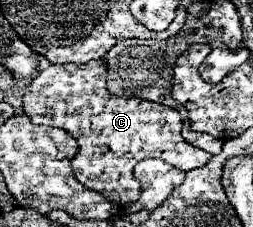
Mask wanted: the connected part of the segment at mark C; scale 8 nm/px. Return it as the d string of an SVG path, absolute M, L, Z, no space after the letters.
M89 61L87 65L51 65L45 71L41 71L33 83L29 85L29 93L23 95L23 111L29 115L29 119L37 125L49 125L49 127L59 127L71 133L77 143L79 143L79 153L71 161L75 177L93 191L99 191L105 195L109 201L117 203L119 207L125 203L131 203L139 197L139 183L133 177L133 167L145 159L145 157L159 157L173 167L181 171L191 171L201 165L207 165L213 155L207 151L193 147L181 137L183 121L177 109L165 107L161 103L151 103L143 99L125 99L125 97L115 97L109 95L107 91L107 65L105 61Z

